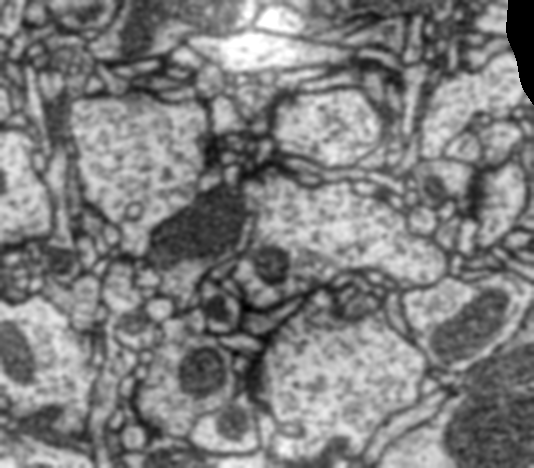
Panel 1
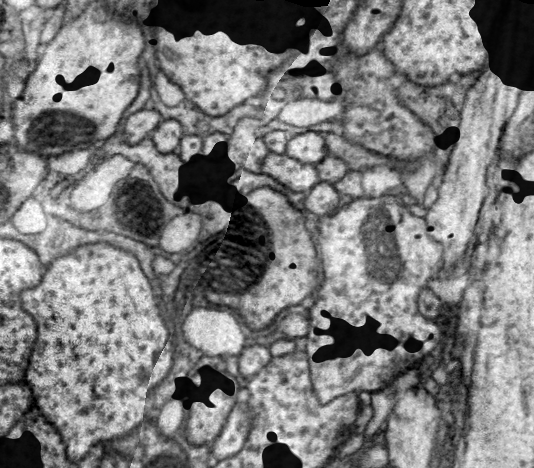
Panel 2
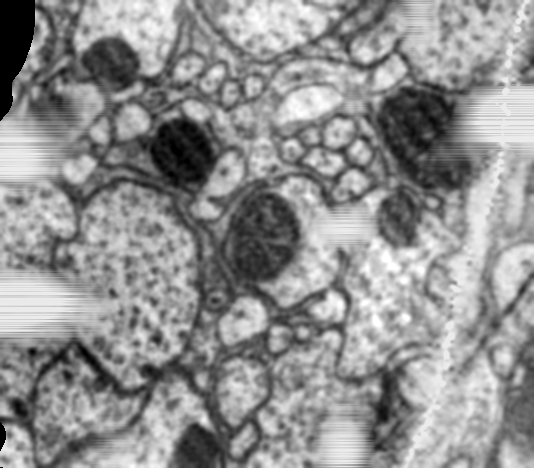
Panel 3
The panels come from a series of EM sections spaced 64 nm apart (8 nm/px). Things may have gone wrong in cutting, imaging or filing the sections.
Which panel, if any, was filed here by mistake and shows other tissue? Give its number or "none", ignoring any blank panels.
1

